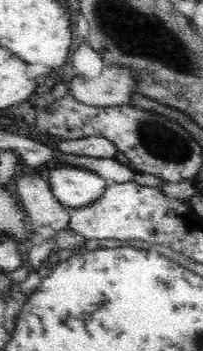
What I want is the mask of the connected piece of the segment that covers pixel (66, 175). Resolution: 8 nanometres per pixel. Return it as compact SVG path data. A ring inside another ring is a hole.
M71 164L51 169L47 181L57 201L71 209L93 203L103 195L107 187L107 181L98 173Z

